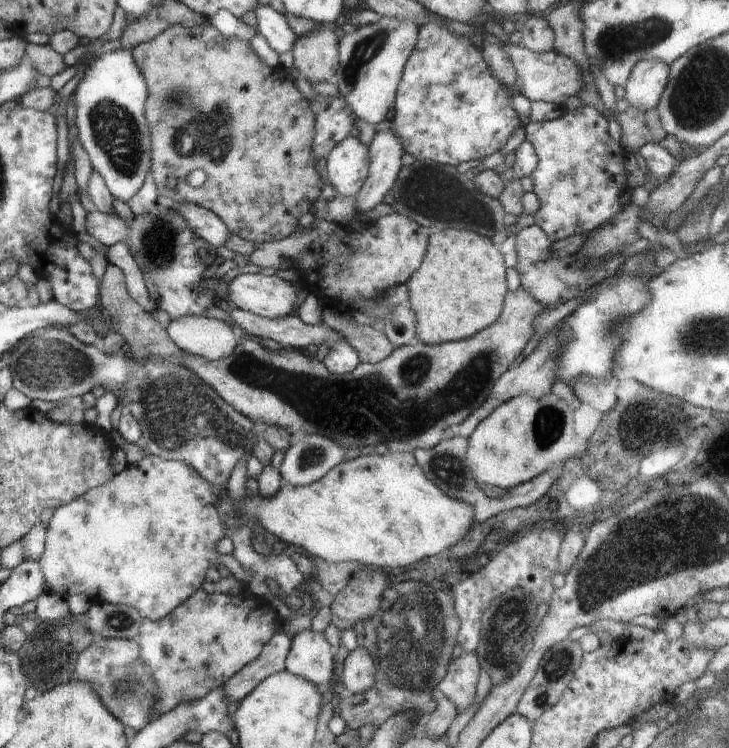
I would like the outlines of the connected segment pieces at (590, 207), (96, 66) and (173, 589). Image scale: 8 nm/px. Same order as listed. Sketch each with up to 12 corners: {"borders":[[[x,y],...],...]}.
{"borders":[[[596,108],[524,125],[552,242],[624,208],[630,152]],[[133,48],[94,59],[72,96],[78,140],[113,198],[151,168]],[[146,454],[59,506],[47,591],[158,622],[209,567],[219,492]]]}

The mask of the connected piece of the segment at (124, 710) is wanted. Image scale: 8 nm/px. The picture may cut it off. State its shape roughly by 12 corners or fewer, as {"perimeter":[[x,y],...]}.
{"perimeter":[[96,638],[75,678],[138,732],[154,685],[135,639]]}

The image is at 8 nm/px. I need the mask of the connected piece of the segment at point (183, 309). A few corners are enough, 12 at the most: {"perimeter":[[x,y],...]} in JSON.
{"perimeter":[[159,201],[127,222],[100,211],[87,231],[125,242],[171,320],[216,305],[199,292],[196,235]]}

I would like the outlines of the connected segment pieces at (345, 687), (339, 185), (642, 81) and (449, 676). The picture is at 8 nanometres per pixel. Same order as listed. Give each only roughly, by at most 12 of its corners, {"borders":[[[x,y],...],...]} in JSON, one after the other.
{"borders":[[[366,647],[349,652],[339,682],[343,694],[373,687],[375,666]],[[357,136],[326,158],[327,180],[352,198],[367,177],[370,149]],[[659,60],[636,63],[624,85],[630,107],[656,107],[670,67]],[[475,652],[449,664],[438,690],[461,713],[476,696]]]}

